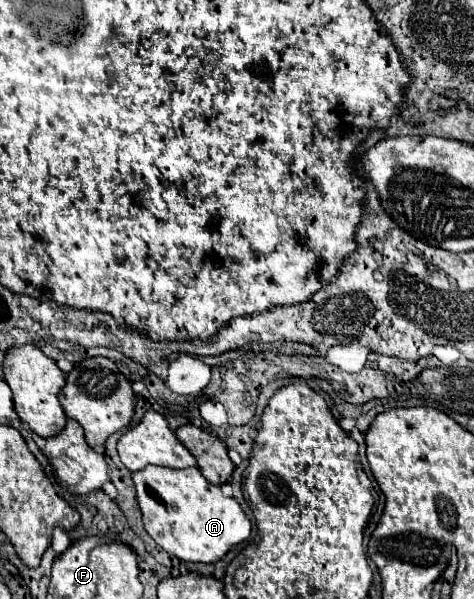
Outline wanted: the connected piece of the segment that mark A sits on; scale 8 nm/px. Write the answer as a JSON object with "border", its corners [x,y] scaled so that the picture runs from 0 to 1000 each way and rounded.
{"border":[[[306,778],[281,788],[281,805],[310,891],[344,918],[386,938],[458,938],[530,895],[530,871],[504,838],[470,828],[466,815],[441,808],[420,781],[365,785]]]}

